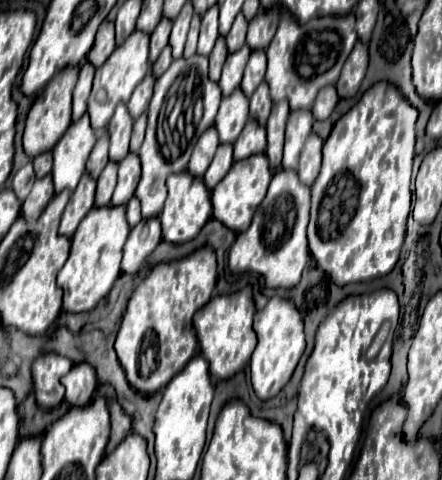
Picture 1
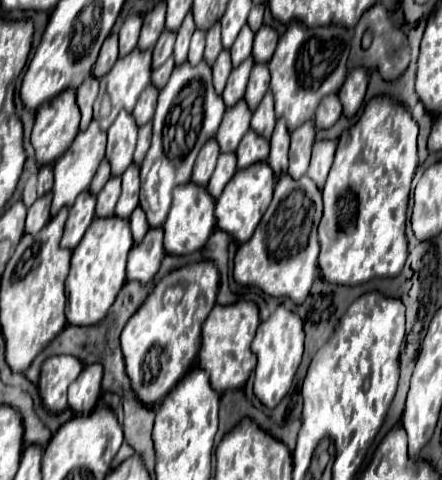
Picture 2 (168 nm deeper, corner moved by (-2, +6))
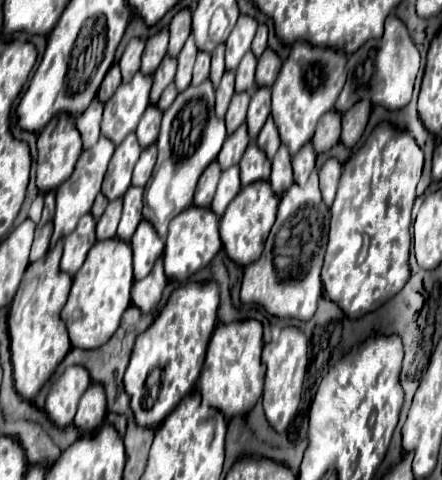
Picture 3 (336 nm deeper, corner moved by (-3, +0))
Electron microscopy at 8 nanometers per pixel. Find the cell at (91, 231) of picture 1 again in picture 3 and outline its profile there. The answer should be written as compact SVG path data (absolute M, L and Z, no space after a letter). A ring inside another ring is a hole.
M113 238L97 240L89 250L85 264L73 278L69 300L63 308L63 318L67 320L71 346L91 350L105 344L117 330L121 314L131 306L131 284L133 284L133 254L131 244Z

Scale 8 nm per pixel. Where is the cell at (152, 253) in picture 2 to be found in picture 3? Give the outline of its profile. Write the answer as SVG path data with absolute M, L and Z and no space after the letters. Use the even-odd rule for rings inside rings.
M159 258L155 262L153 270L149 272L149 276L133 282L133 288L131 288L133 304L137 308L141 308L141 312L149 312L151 308L155 308L159 304L165 284L167 284L167 276L163 272L163 260Z

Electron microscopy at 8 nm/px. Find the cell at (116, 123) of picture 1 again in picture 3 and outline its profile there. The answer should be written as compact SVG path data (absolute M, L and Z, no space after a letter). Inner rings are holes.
M131 132L117 148L109 162L105 182L103 182L103 194L109 200L115 200L125 194L125 190L131 186L131 172L135 162L139 160L141 146L137 144L135 134Z

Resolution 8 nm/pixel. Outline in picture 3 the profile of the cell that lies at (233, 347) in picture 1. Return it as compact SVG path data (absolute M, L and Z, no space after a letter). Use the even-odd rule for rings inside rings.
M239 320L231 324L217 324L211 342L207 346L207 358L201 370L196 387L203 404L213 404L213 408L225 412L225 418L245 416L263 392L265 368L261 364L261 322L259 320Z

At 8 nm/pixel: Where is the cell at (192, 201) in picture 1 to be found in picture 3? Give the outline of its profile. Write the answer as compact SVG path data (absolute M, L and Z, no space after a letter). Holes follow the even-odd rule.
M189 206L185 212L177 214L169 224L169 236L165 242L165 274L171 280L187 280L191 274L195 274L199 268L207 266L211 258L221 250L221 238L219 238L219 218L213 214L211 208L201 206Z

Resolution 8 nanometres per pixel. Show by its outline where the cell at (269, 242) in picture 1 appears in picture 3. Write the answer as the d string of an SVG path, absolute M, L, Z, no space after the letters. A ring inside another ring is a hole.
M297 184L285 190L279 202L277 220L269 232L261 258L245 266L241 302L261 304L269 314L279 318L309 320L317 310L319 296L323 294L321 264L329 230L327 216L321 192L311 194L311 188L301 188Z

